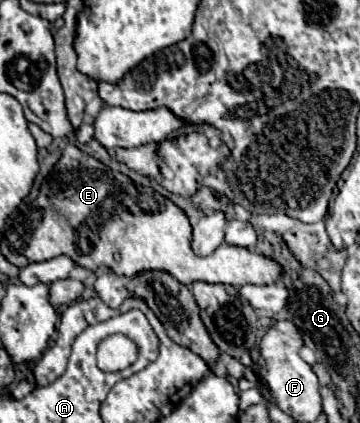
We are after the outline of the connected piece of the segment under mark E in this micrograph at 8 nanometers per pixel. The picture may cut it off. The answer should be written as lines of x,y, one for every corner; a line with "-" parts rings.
71,143
41,185
33,207
45,207
45,211
73,211
73,215
69,215
69,227
65,227
61,239
57,239
57,251
65,251
79,267
93,273
105,267
115,275
133,279
133,275
141,271
165,271
187,287
195,281
233,287
245,283
263,285
277,281
281,275
281,267
273,259
227,243
219,245
213,255
197,257
191,251
189,219
177,205
151,189
149,195
137,191
127,175
111,171

